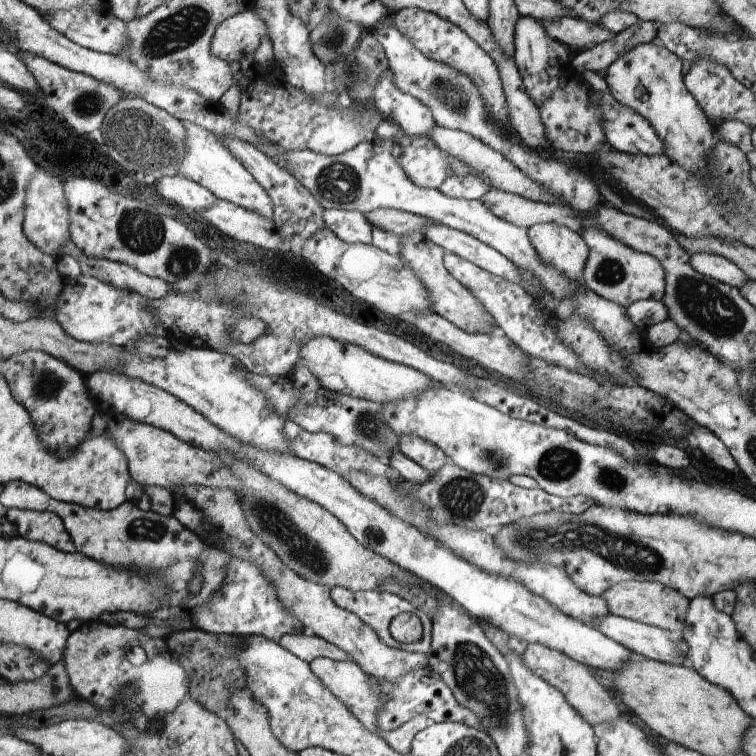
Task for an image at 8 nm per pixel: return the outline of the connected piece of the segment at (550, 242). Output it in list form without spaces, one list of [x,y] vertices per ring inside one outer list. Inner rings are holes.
[[[547,222],[532,226],[530,237],[544,264],[552,265],[570,280],[584,284],[584,267],[590,249],[581,233],[563,224]]]

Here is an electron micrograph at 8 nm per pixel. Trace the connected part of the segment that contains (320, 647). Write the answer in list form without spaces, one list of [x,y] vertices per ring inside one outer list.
[[[310,632],[299,635],[283,635],[278,641],[288,652],[295,653],[296,656],[309,664],[315,659],[326,657],[337,661],[352,661],[348,652],[344,652],[335,644],[330,644],[327,640],[320,638]]]

